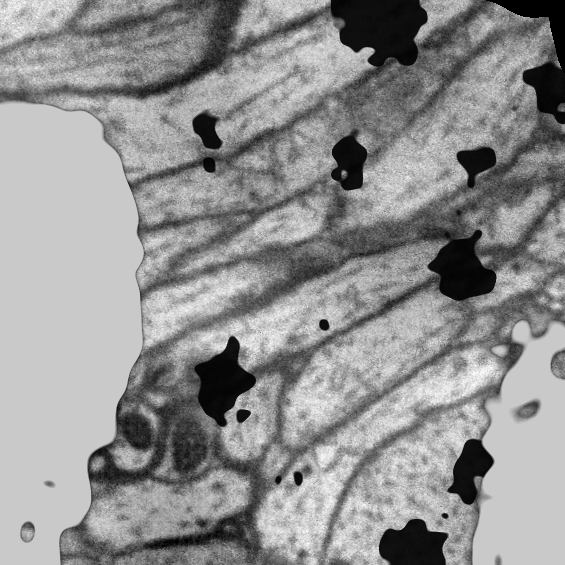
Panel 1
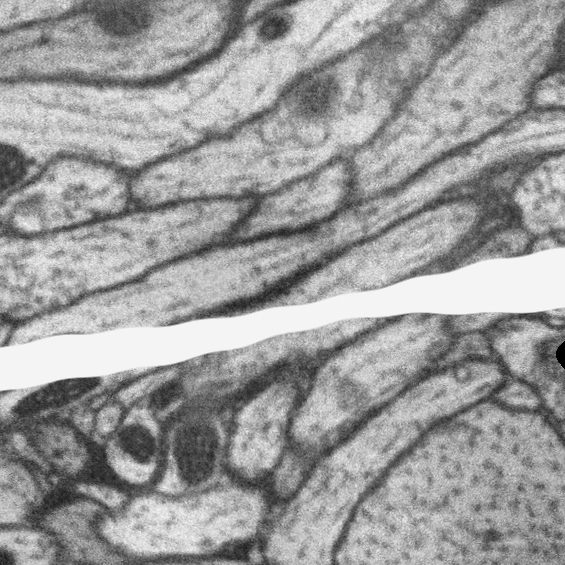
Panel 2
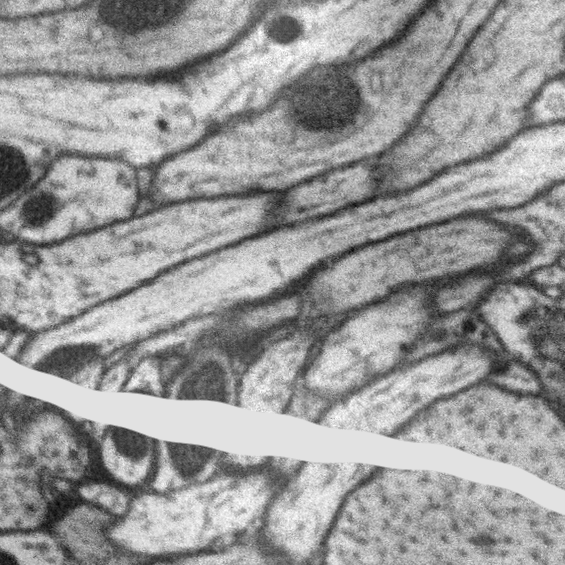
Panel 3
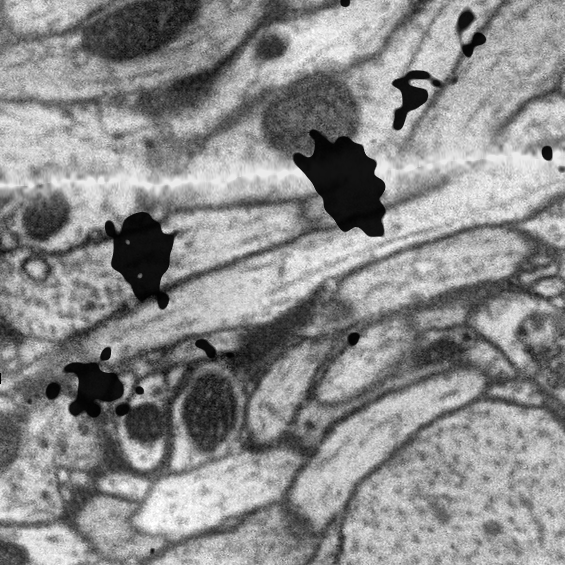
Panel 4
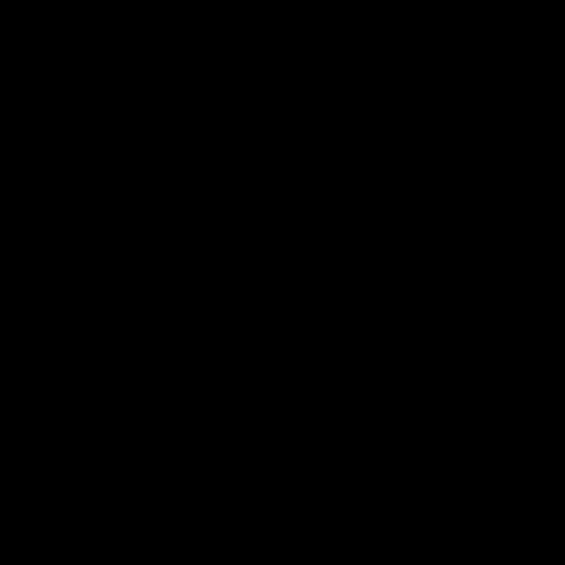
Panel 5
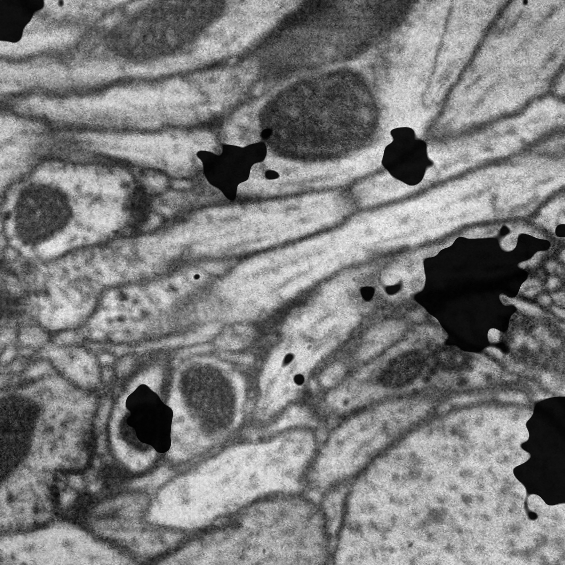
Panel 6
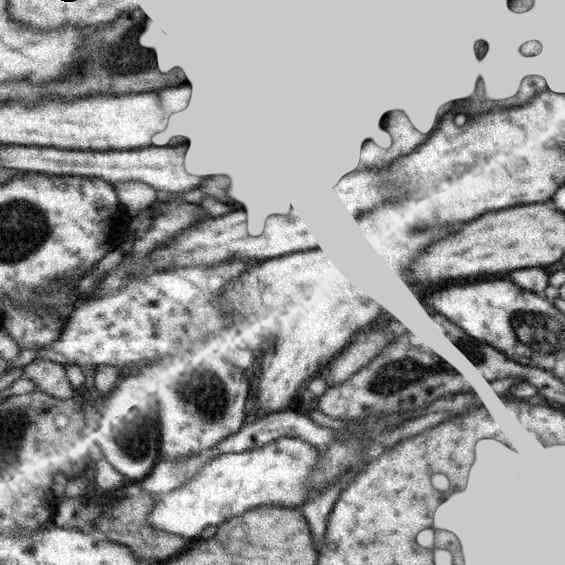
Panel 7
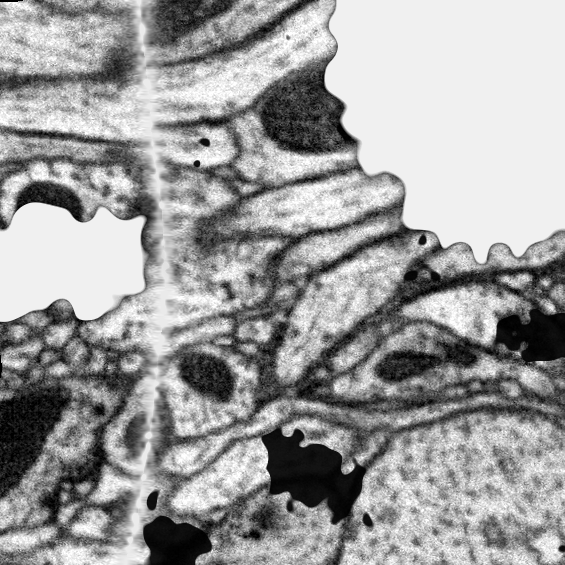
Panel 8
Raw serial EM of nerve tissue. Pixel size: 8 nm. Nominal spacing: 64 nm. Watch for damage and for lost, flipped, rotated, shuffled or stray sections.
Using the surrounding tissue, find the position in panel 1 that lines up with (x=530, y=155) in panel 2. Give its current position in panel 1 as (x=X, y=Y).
(x=536, y=191)

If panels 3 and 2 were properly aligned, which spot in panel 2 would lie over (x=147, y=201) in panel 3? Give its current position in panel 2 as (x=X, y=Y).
(x=141, y=198)

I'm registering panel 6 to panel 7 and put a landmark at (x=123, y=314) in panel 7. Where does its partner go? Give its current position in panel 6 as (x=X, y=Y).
(x=146, y=296)

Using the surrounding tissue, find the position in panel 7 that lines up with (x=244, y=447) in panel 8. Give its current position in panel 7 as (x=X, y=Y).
(x=233, y=464)

